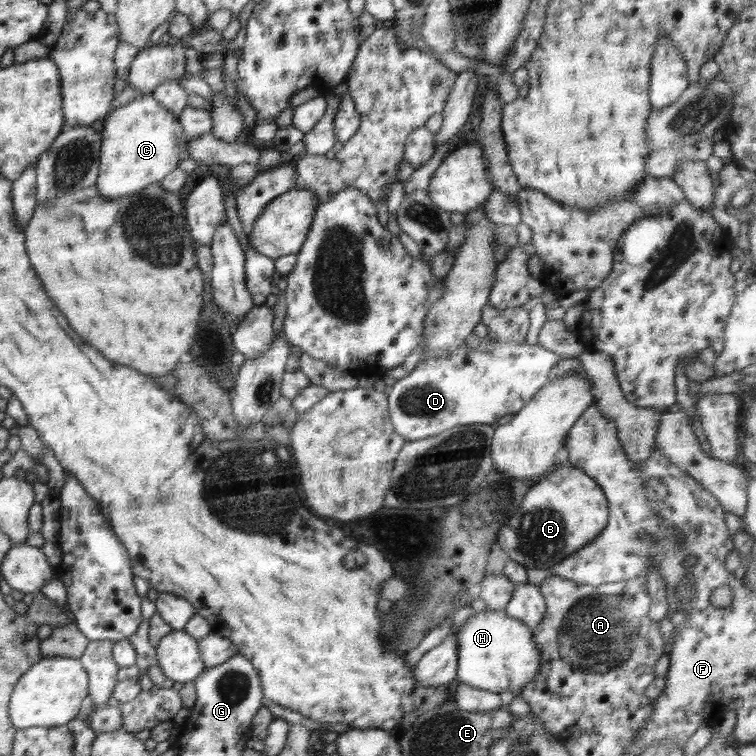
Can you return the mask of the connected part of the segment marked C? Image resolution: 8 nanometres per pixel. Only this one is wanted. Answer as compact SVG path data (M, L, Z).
M151 93L119 105L104 118L100 166L95 187L102 198L116 199L162 182L179 166L183 150L183 128L179 118Z

